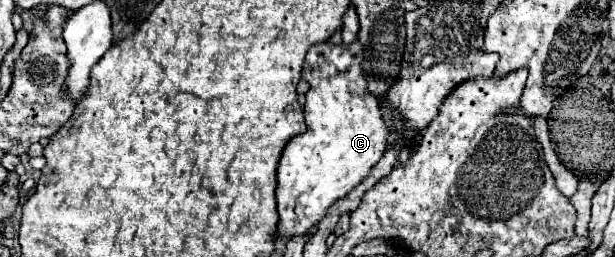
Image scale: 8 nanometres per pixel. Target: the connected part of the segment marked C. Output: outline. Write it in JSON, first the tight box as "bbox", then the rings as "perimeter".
{"bbox":[275,42,388,236],"perimeter":[[[322,42],[308,50],[304,60],[302,78],[308,82],[310,90],[306,92],[306,132],[298,134],[296,138],[288,140],[282,150],[277,168],[277,187],[275,191],[277,211],[280,214],[278,236],[296,236],[306,234],[314,224],[324,218],[328,208],[344,198],[354,186],[358,186],[364,176],[370,174],[372,166],[382,158],[386,146],[384,138],[388,136],[388,128],[384,126],[378,98],[366,86],[366,70],[362,68],[364,60],[364,46],[358,42],[352,44],[332,44]]]}

